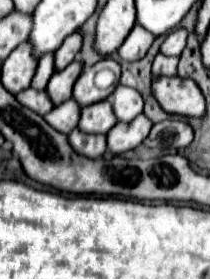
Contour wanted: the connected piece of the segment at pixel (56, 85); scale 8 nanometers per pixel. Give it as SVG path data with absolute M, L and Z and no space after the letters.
M72 61L64 71L52 75L52 79L48 81L46 93L50 95L50 101L54 105L60 105L60 103L64 103L64 101L68 101L72 97L72 85L78 79L80 71L82 71L80 63Z

